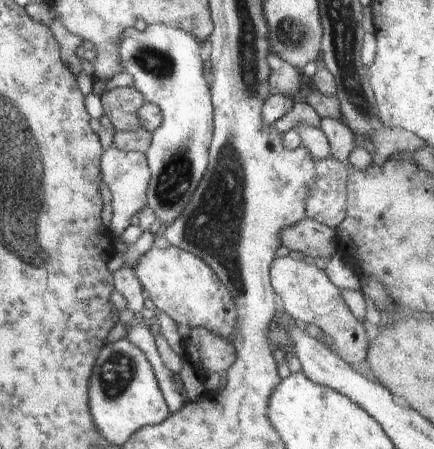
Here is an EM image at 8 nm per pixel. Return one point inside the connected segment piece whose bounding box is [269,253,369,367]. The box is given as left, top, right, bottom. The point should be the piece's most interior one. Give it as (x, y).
(304, 290)

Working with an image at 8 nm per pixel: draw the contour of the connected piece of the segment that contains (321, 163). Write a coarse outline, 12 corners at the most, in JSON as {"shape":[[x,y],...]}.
{"shape":[[314,158],[306,216],[332,229],[346,214],[349,164]]}

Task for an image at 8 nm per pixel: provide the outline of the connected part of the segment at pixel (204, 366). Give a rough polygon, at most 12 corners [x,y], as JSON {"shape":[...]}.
{"shape":[[192,327],[184,339],[188,364],[201,381],[236,360],[230,338]]}

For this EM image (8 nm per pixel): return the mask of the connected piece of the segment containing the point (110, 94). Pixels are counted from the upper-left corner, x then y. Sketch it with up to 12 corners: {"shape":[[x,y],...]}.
{"shape":[[134,87],[113,88],[102,107],[114,131],[138,130],[145,100]]}

